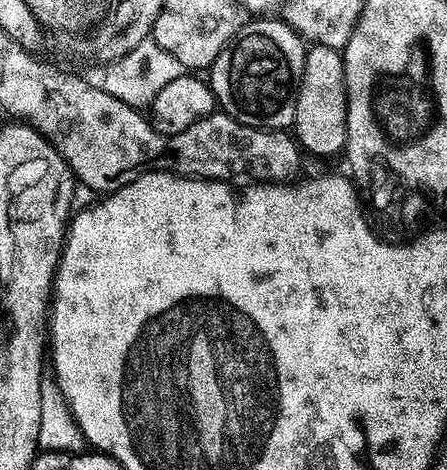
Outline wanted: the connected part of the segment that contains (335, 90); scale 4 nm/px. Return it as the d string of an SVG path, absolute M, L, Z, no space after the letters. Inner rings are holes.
M312 45L305 56L305 72L297 96L297 116L293 127L294 137L300 147L311 154L335 154L347 144L347 84L343 56L338 49Z

